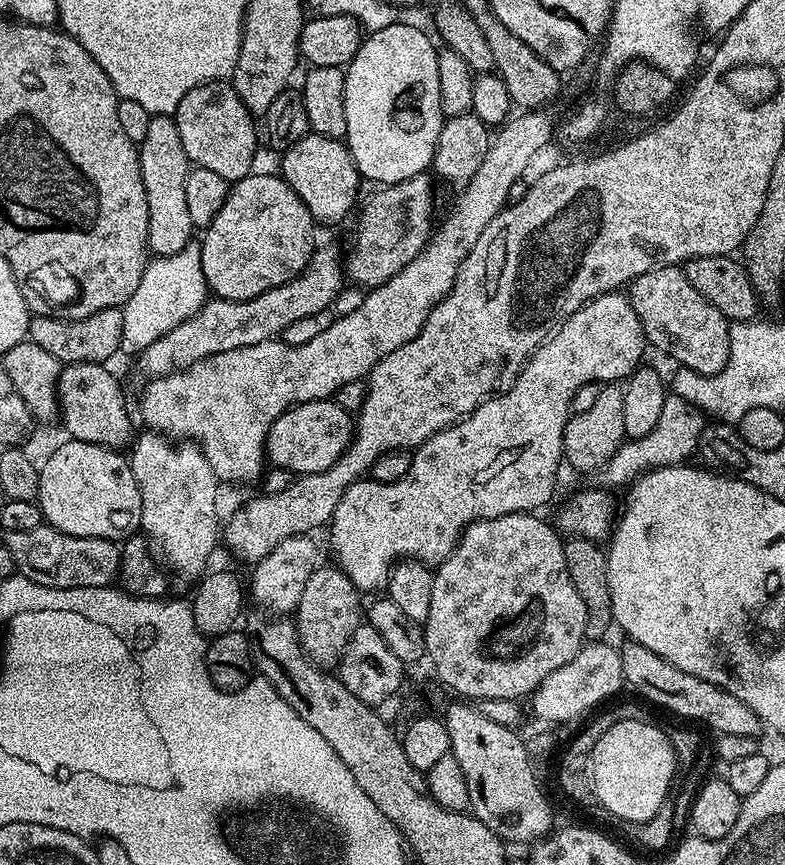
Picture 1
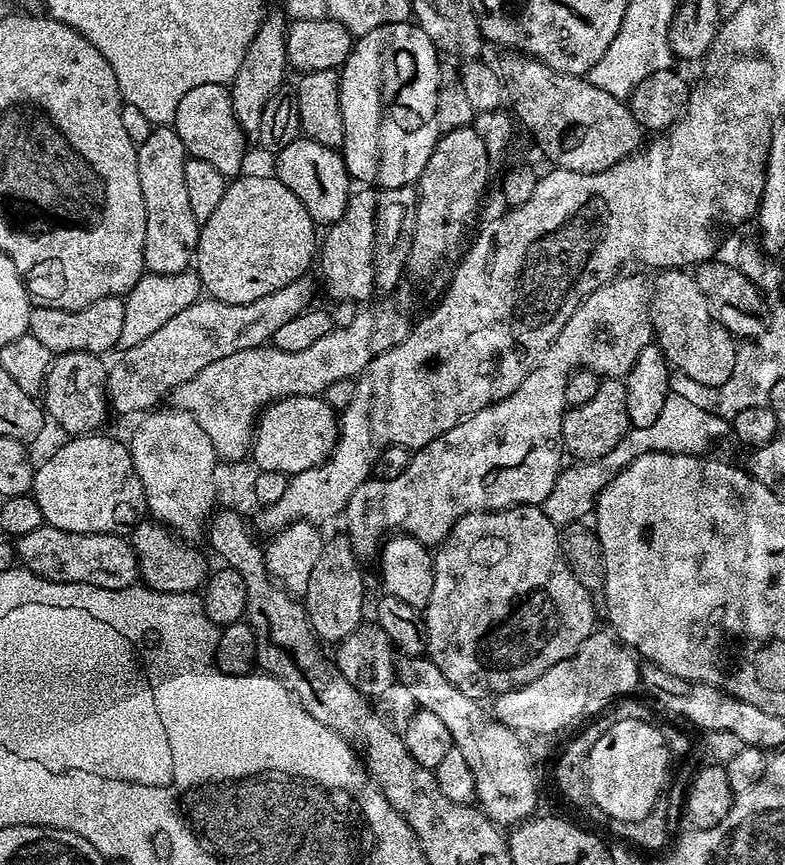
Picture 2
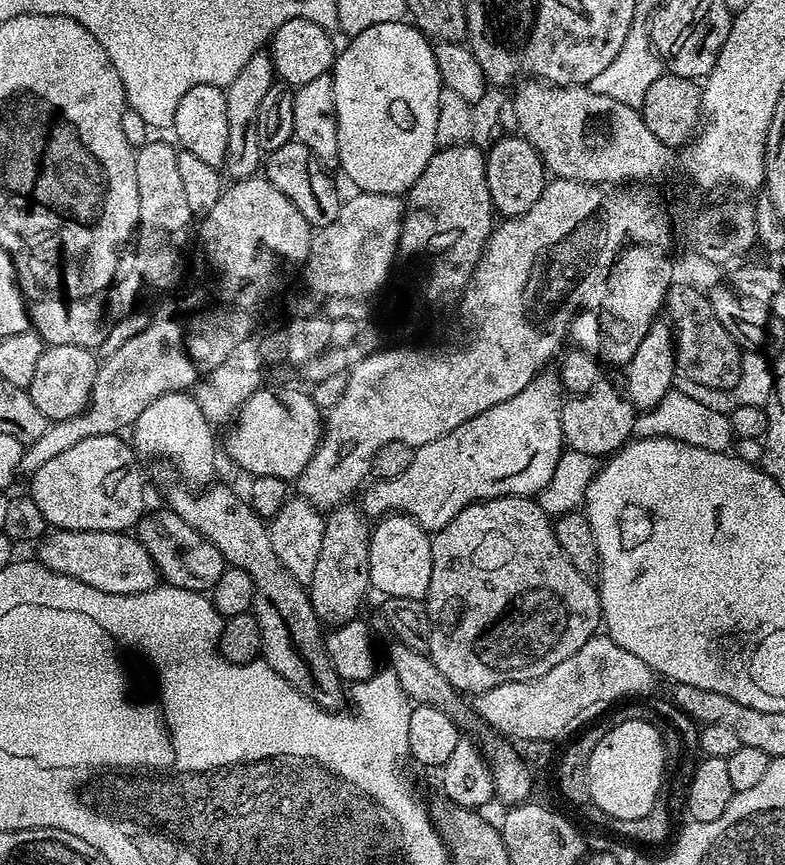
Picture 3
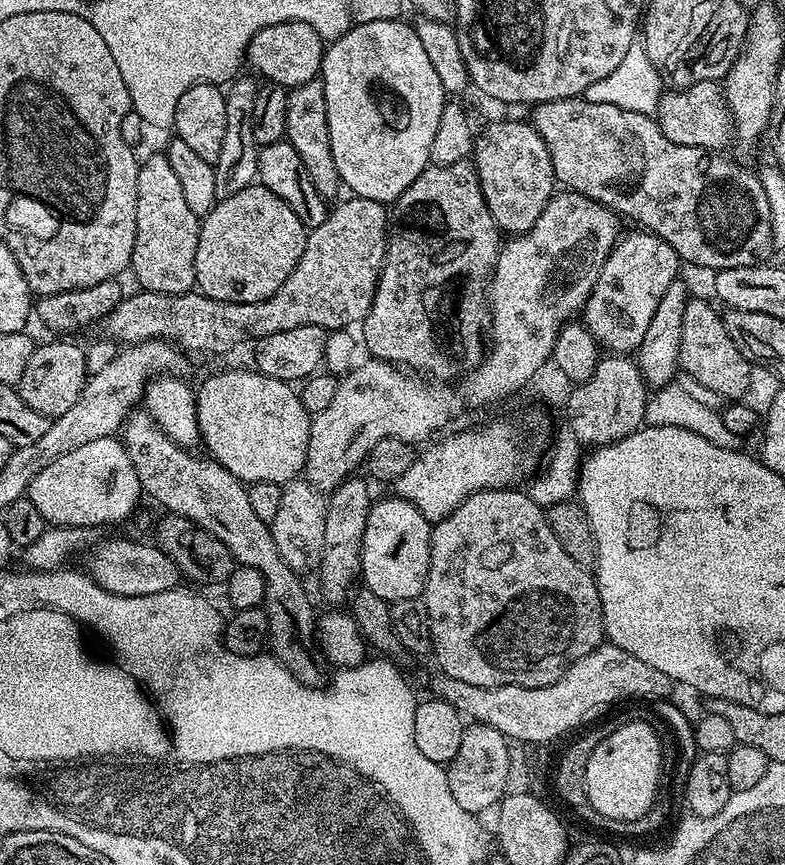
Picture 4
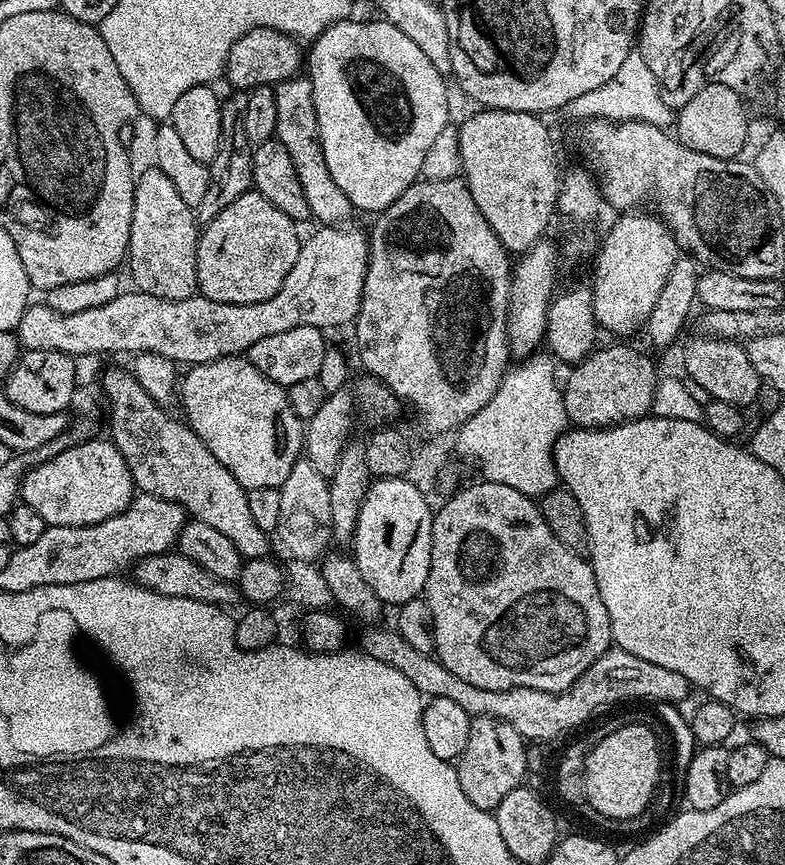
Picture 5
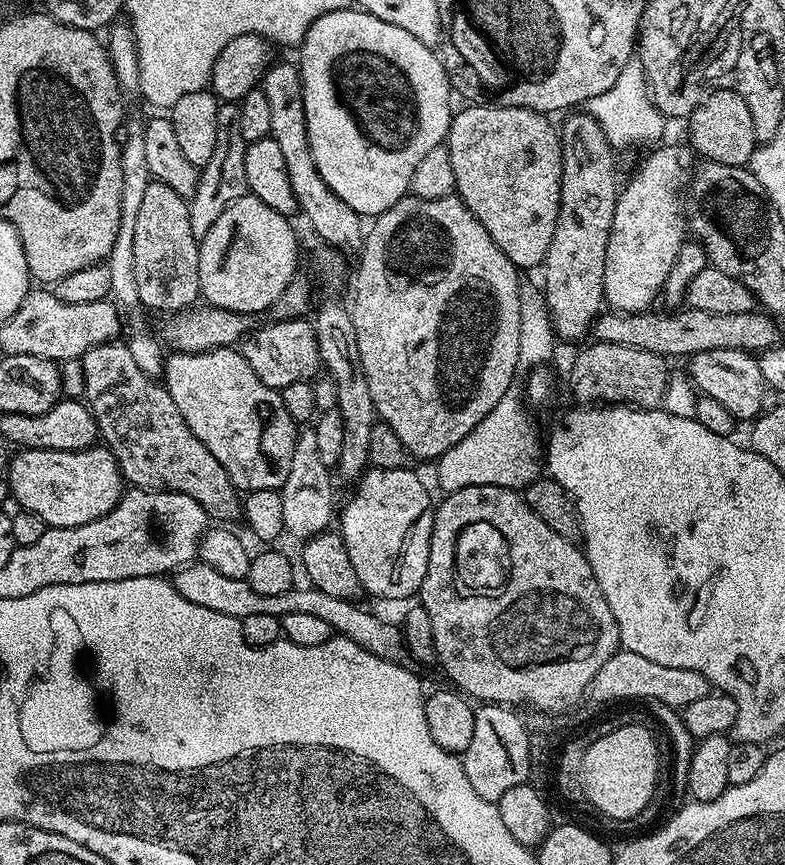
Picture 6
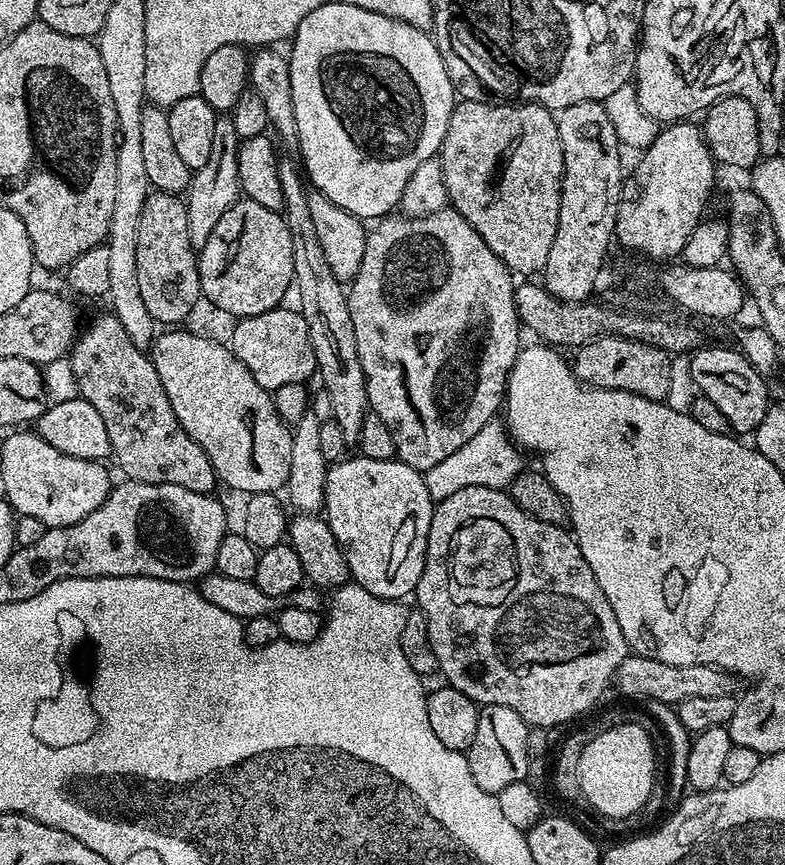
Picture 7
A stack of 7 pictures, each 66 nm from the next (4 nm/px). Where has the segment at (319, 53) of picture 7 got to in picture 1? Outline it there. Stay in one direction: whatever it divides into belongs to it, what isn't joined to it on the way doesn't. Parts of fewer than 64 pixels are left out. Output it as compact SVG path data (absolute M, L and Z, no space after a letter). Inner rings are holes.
M402 24L387 26L384 30L377 32L369 32L361 39L360 49L358 54L354 54L354 58L346 65L344 73L344 101L346 102L346 134L344 140L348 145L350 154L356 163L356 169L360 171L361 177L365 181L373 180L376 186L387 186L390 184L397 184L406 178L414 178L420 172L428 172L432 155L436 149L438 142L438 134L442 130L445 122L444 111L440 109L440 95L438 94L438 58L436 53L438 51L437 45L434 43L433 37Z

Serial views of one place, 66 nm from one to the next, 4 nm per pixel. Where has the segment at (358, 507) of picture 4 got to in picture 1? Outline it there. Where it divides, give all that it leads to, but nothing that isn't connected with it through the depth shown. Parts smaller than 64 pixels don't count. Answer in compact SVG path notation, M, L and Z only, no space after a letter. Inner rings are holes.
M316 567L314 574L310 574L306 582L306 590L302 590L302 602L294 613L296 633L309 658L321 666L335 665L339 661L346 642L350 642L350 634L354 634L354 630L362 622L360 599L360 589L354 586L354 582L350 582L341 568Z

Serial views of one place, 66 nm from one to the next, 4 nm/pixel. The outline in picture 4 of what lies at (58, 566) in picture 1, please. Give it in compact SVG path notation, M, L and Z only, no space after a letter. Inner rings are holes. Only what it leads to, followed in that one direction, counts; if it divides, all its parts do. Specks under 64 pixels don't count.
M104 540L101 544L93 543L87 549L87 575L102 590L119 596L145 596L162 594L181 583L182 574L173 562L155 543L143 544L140 540Z

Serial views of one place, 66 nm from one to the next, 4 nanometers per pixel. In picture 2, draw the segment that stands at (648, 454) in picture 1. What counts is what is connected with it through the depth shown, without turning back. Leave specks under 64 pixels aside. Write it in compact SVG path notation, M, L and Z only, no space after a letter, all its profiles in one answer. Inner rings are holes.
M669 391L666 402L662 405L662 410L650 426L629 427L628 433L610 450L610 454L602 454L602 458L593 460L581 460L572 462L561 471L560 477L554 482L554 490L546 494L542 505L546 518L554 522L557 526L574 524L585 519L584 515L591 513L594 508L596 497L599 496L614 478L630 462L636 458L642 458L642 454L651 452L665 452L666 454L686 454L687 456L702 456L711 453L712 447L730 432L730 424L725 417L718 414L710 414L710 410L702 410L702 406L697 406L695 402L690 402L690 398L682 398L680 392Z

